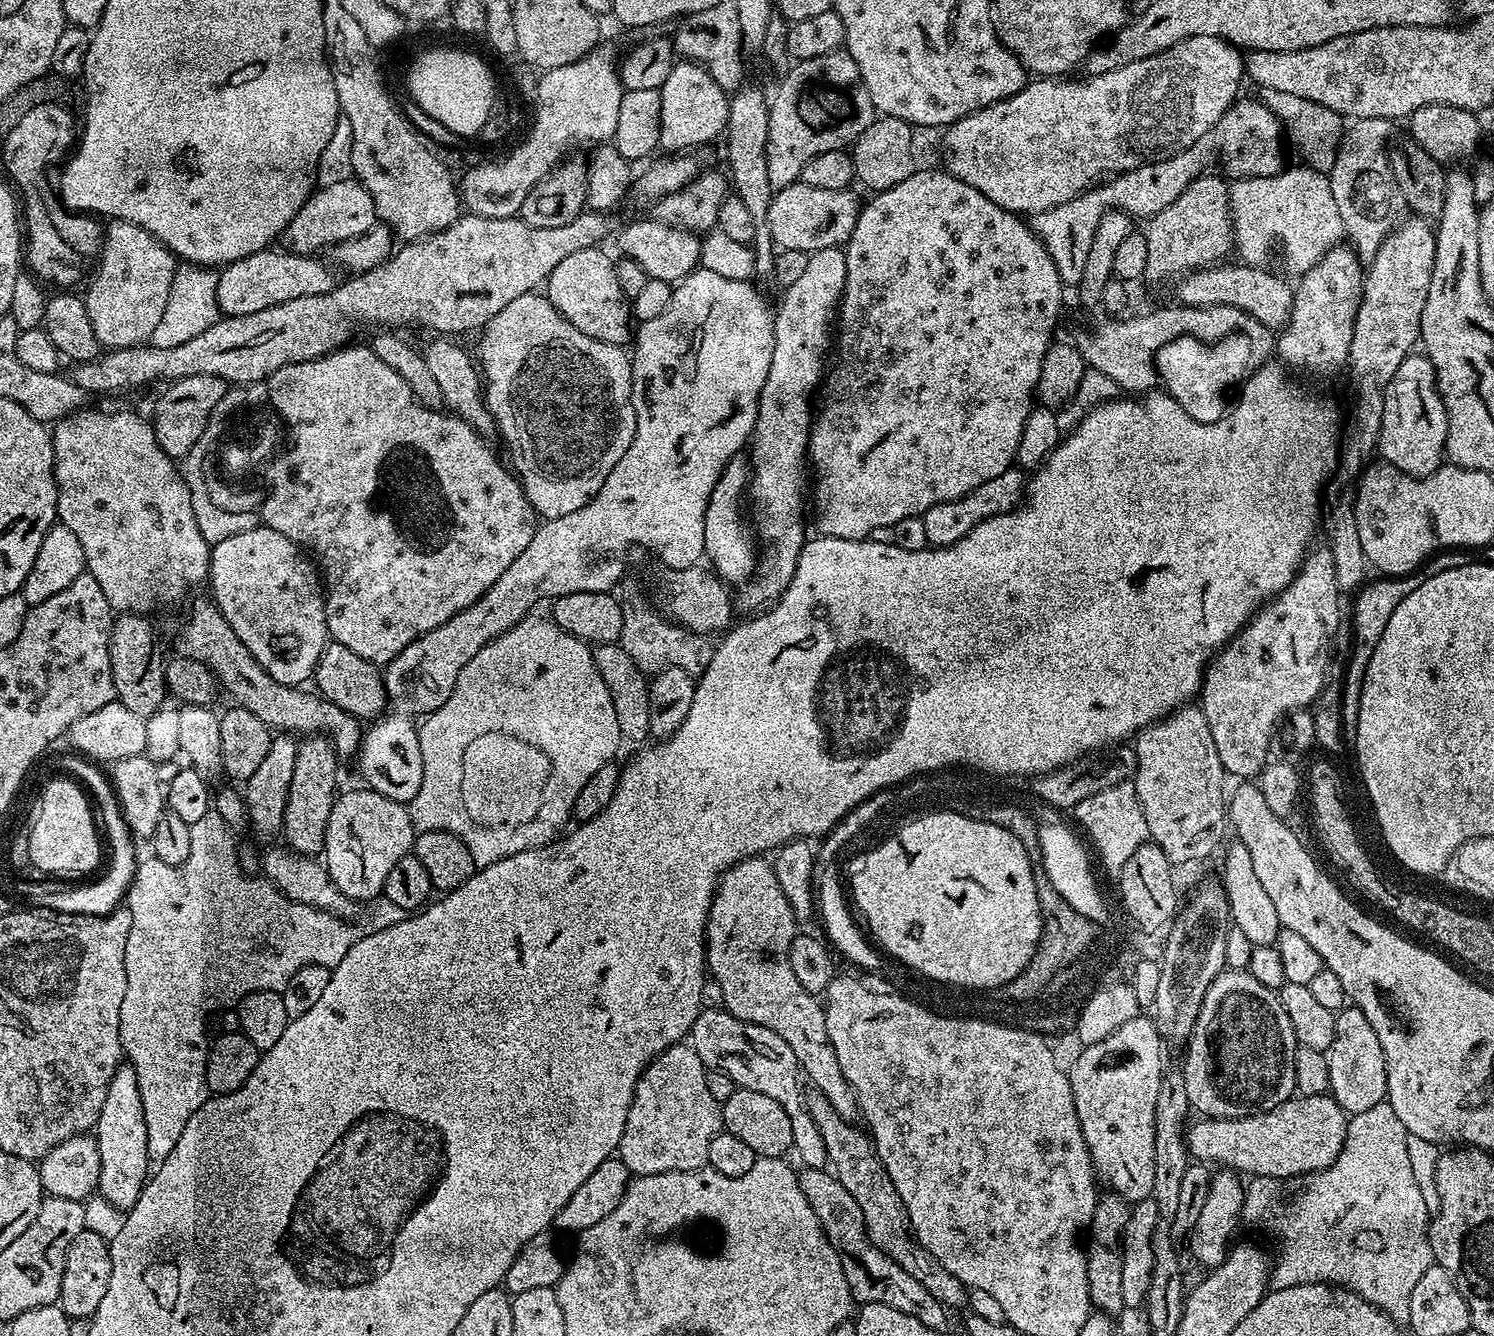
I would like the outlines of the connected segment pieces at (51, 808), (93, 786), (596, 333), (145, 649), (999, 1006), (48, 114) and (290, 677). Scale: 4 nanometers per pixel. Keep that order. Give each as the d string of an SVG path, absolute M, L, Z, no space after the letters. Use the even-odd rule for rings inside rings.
M67 779L52 780L45 786L40 796L40 809L32 820L32 829L26 832L32 868L52 878L84 876L102 864L102 836L98 831L97 817L92 817L93 805L85 789L75 779Z
M76 756L73 761L73 767L69 773L92 795L93 803L97 811L107 814L101 817L100 824L107 846L106 867L104 874L84 886L67 888L64 892L42 896L36 900L40 908L48 908L52 912L74 913L80 916L104 916L110 913L114 908L121 905L125 899L129 886L132 884L133 876L136 873L138 855L136 856L137 841L130 834L129 827L126 826L125 818L117 814L119 804L116 801L115 791L113 790L107 775L104 775L97 769L95 763L85 757ZM108 846L110 848L108 852ZM109 854L109 858L108 858ZM108 864L108 869L107 868Z
M600 246L583 248L578 250L578 254L570 254L570 258L562 258L548 276L546 295L548 301L564 315L566 322L570 322L570 326L578 326L582 334L624 346L634 332L632 305L622 286L618 286L613 257L608 257L604 250Z
M135 612L117 615L110 630L110 670L114 674L116 699L126 710L142 717L150 717L158 710L166 695L164 666L166 655L156 641L149 617Z
M1038 939L1032 945L1032 952L1029 953L1029 958L1021 965L1020 972L1016 972L1016 976L1001 978L996 984L959 984L952 979L937 978L930 973L916 968L915 962L909 962L906 959L906 954L897 954L892 952L892 948L883 948L885 958L883 959L883 967L890 974L888 980L894 985L895 991L904 993L915 1004L920 1004L923 1008L928 1008L931 1012L937 1013L940 1016L958 1017L960 1019L977 1019L989 1020L992 1023L1006 1024L1013 1028L1026 1029L1028 1032L1036 1032L1043 1036L1051 1036L1050 1034L1058 1034L1066 1030L1071 1031L1076 1024L1077 1016L1081 1012L1082 1006L1087 998L1070 1000L1066 1006L1060 1006L1056 1010L1052 1010L1052 1004L1044 1006L1038 998L1034 1000L1022 1000L1022 997L1015 996L1011 991L1012 984L1016 983L1028 972L1032 967L1032 961L1036 960L1038 951L1043 941Z
M55 102L39 104L18 121L14 130L2 136L4 168L8 171L6 176L22 201L26 264L32 267L29 268L31 275L45 285L78 283L84 275L87 277L93 271L100 259L102 247L101 221L91 215L65 208L54 191L53 181L52 184L48 181L48 168L54 167L56 163L59 165L69 155L78 136L77 121L76 124L72 121L68 110L65 105Z
M263 526L246 530L246 534L234 534L234 538L226 538L211 545L211 549L211 595L226 622L230 622L234 634L246 642L246 650L254 654L254 658L263 666L266 674L274 678L274 682L307 685L307 680L309 683L313 679L316 663L325 644L330 640L324 613L325 589L322 587L321 573L314 567L313 561L305 555L300 545L290 542L286 534L278 534L278 530Z

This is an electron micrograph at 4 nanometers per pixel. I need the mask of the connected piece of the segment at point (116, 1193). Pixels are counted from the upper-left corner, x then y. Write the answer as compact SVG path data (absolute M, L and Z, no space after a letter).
M121 1063L114 1078L110 1078L94 1137L101 1163L99 1195L104 1196L110 1206L125 1210L132 1208L150 1179L150 1161L146 1150L146 1118L142 1114L142 1098L138 1094L138 1074L131 1063Z

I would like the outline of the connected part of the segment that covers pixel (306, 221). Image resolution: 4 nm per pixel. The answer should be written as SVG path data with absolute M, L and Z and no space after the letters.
M349 178L334 182L334 186L317 187L306 203L294 214L288 227L282 233L287 247L300 256L320 254L320 251L331 249L333 244L344 243L350 239L366 235L378 224L374 200L359 180Z

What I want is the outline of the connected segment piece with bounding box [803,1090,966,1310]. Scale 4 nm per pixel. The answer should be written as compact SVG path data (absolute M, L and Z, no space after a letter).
M805 1091L803 1099L805 1110L809 1112L810 1118L814 1118L818 1126L818 1134L822 1134L822 1143L826 1145L830 1171L838 1178L838 1182L842 1182L842 1186L846 1186L846 1190L850 1190L850 1194L854 1194L854 1202L858 1202L858 1210L862 1210L862 1218L866 1222L866 1230L872 1245L882 1250L882 1254L886 1254L894 1262L898 1262L898 1266L902 1266L902 1270L906 1270L906 1274L910 1274L914 1282L922 1282L922 1286L926 1286L926 1290L930 1290L930 1294L934 1294L934 1298L938 1298L938 1302L942 1302L945 1308L963 1309L966 1304L964 1283L954 1274L950 1274L950 1270L946 1270L946 1266L937 1262L918 1242L914 1234L914 1226L910 1222L910 1214L906 1214L906 1206L902 1206L902 1198L898 1198L898 1190L894 1190L894 1182L890 1182L890 1174L886 1174L882 1162L876 1156L876 1148L872 1145L871 1136L861 1127L855 1128L857 1125L853 1121L842 1118L842 1114L838 1114L838 1110L834 1110L834 1106L830 1106L829 1100L820 1092Z

